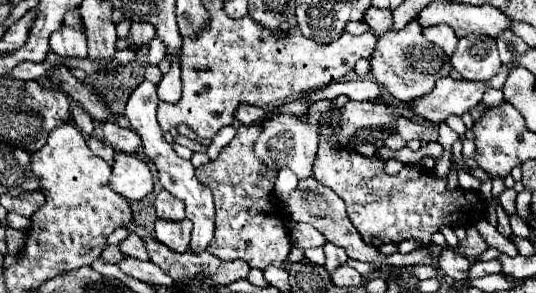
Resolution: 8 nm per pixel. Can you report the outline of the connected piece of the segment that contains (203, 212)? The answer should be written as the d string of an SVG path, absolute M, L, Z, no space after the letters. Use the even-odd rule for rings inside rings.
M143 81L133 93L131 99L127 101L127 109L125 115L131 123L131 127L139 133L141 141L143 141L143 153L151 159L151 163L155 165L157 173L159 173L159 181L163 185L163 189L167 189L169 193L173 193L177 199L181 199L185 203L185 211L187 217L193 221L193 233L191 233L191 251L205 251L207 245L213 239L213 229L215 229L215 207L213 207L213 197L211 191L201 185L195 177L195 167L191 165L191 161L181 159L171 145L163 139L163 133L159 129L159 123L155 119L155 111L157 111L157 87L149 81Z

